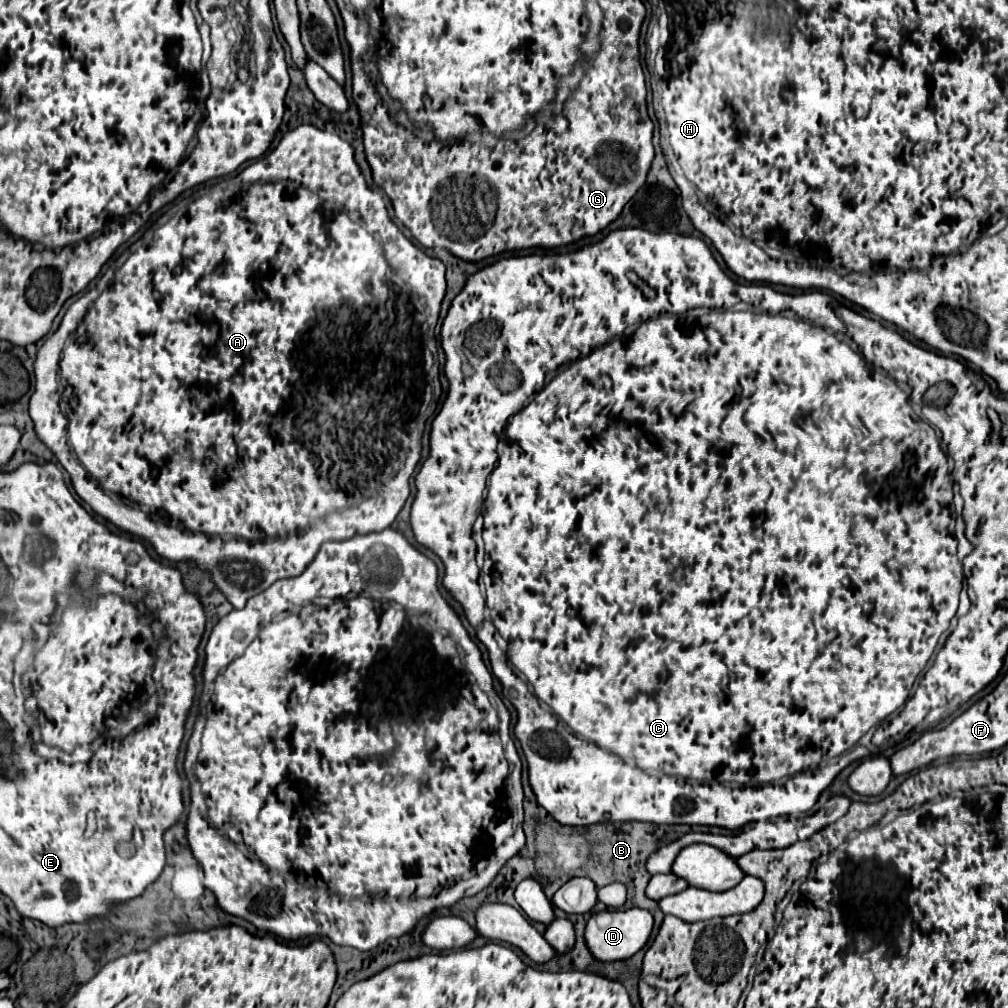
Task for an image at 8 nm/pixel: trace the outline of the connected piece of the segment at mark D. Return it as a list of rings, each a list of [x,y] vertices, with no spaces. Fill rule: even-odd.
[[[628,909],[628,911],[602,911],[602,913],[592,913],[592,917],[586,923],[584,939],[586,947],[598,961],[622,961],[632,957],[636,951],[640,951],[650,933],[652,933],[654,919],[650,911],[646,909]]]

